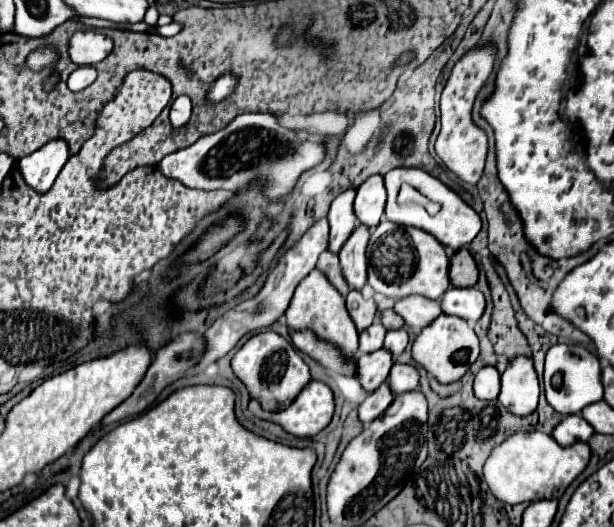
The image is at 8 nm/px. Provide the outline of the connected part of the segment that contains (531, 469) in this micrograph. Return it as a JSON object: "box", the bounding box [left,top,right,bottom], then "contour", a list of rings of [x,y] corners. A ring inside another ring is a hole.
{"box":[483,432,591,504],"contour":[[[517,432],[499,444],[485,462],[483,474],[491,492],[507,504],[535,502],[543,498],[561,498],[569,484],[587,468],[591,448],[587,442],[577,442],[567,448],[559,446],[553,436],[543,432]]]}

